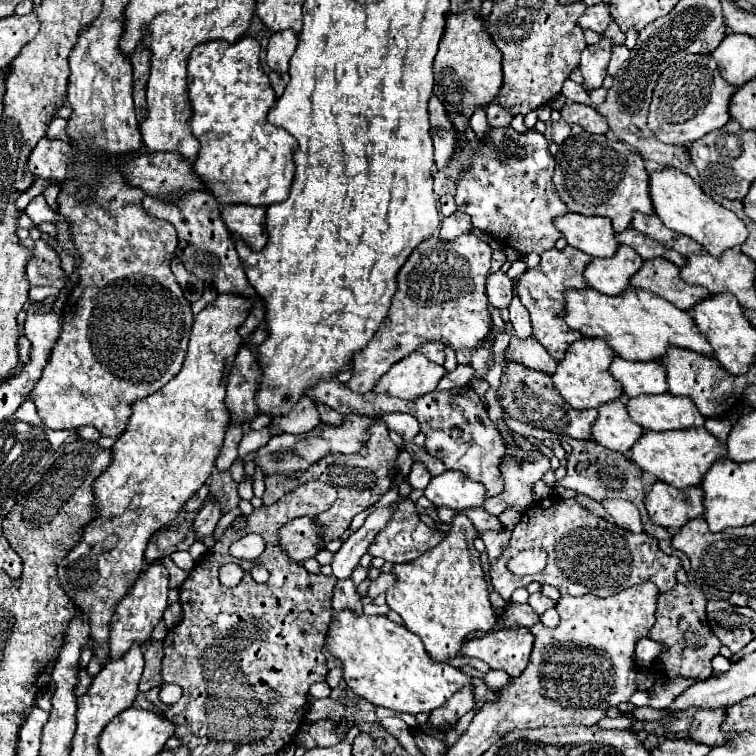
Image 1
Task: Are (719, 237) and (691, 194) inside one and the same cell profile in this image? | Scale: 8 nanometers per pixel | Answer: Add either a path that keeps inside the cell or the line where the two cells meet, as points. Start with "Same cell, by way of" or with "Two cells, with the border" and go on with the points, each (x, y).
Same cell, by way of (714, 225)

